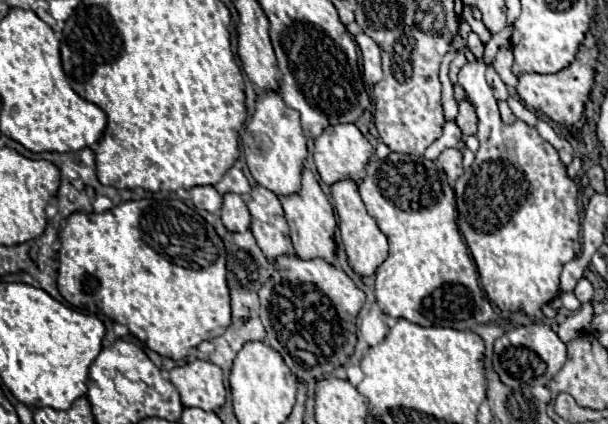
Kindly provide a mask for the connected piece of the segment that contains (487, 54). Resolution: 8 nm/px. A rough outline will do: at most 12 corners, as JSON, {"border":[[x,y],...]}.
{"border":[[505,27],[494,34],[485,44],[484,61],[486,65],[492,64],[502,42],[502,36],[511,38]]}

